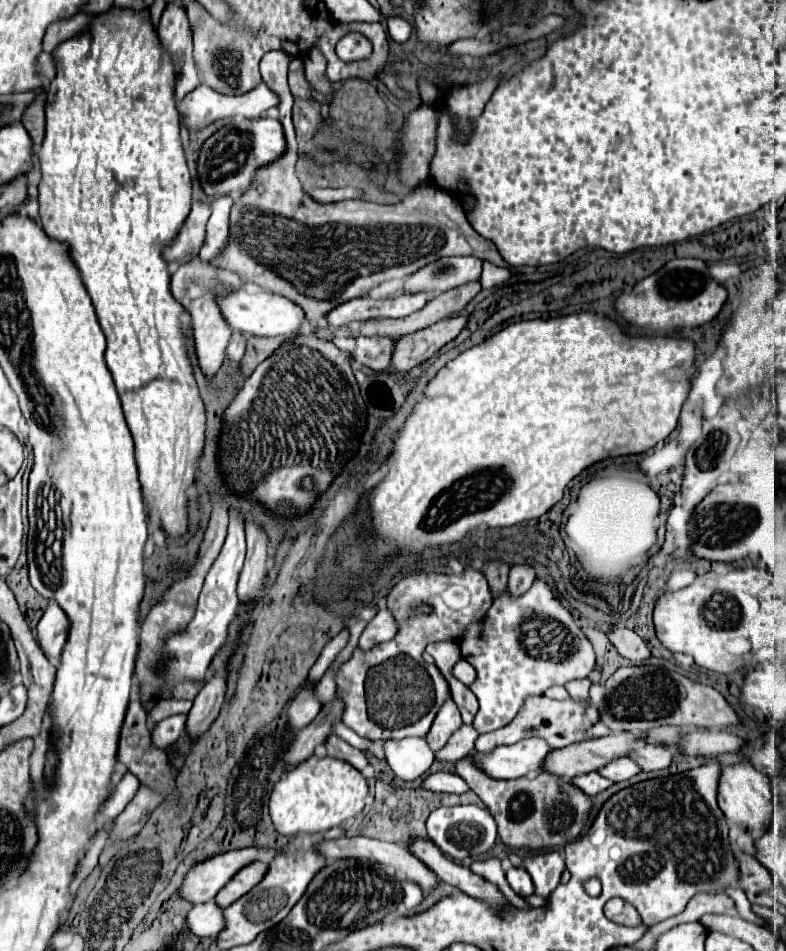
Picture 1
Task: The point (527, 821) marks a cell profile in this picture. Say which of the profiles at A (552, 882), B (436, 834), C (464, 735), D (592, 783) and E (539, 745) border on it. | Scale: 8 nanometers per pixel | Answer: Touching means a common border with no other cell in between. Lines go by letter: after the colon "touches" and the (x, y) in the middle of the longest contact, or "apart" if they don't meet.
A: touches (549, 849)
B: touches (496, 822)
C: touches (461, 757)
D: touches (580, 788)
E: touches (500, 778)

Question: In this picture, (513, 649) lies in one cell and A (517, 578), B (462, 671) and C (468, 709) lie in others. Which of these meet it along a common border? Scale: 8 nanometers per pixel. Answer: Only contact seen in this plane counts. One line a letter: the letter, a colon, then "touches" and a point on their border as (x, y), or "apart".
A: touches (521, 595)
B: touches (472, 667)
C: touches (478, 705)

